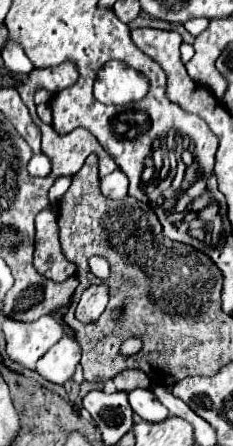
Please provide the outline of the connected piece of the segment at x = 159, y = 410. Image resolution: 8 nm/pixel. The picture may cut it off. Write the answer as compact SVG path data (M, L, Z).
M149 389L129 391L129 405L141 419L151 421L151 423L159 423L169 417L169 411L157 401L153 391L149 391Z

